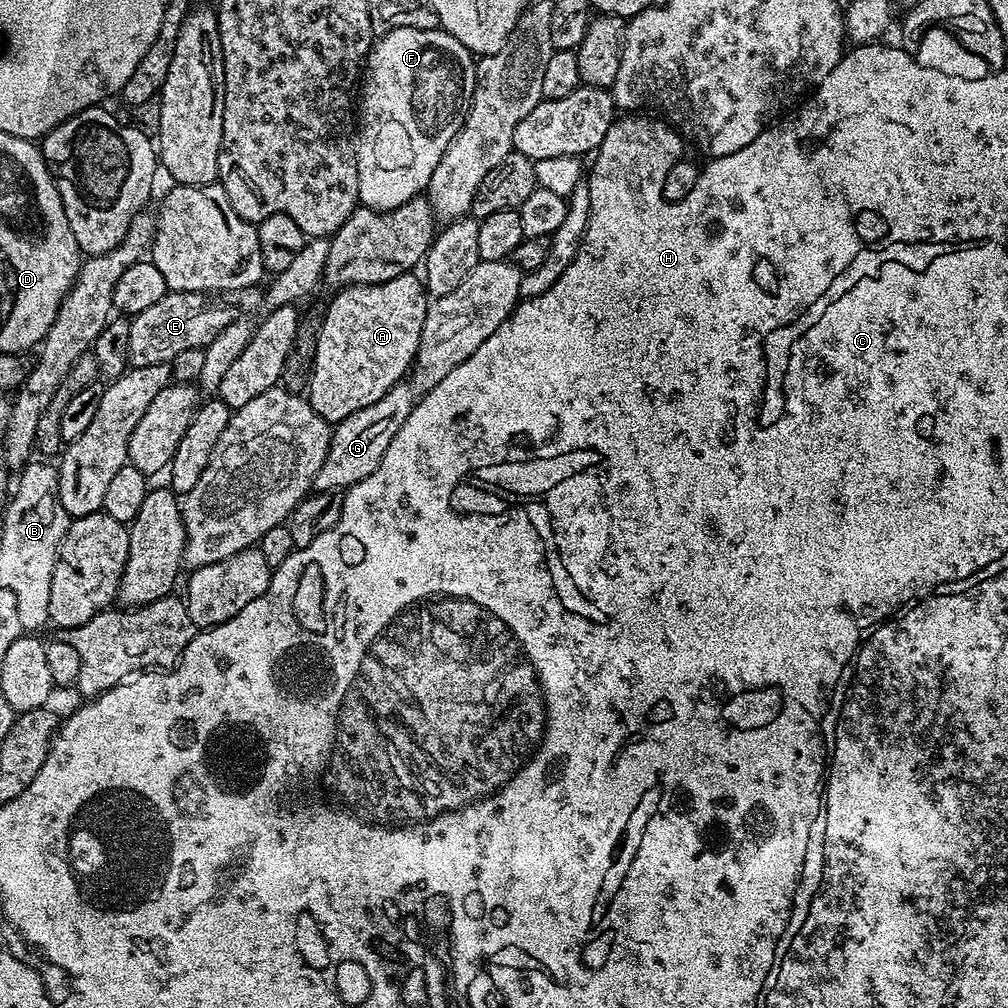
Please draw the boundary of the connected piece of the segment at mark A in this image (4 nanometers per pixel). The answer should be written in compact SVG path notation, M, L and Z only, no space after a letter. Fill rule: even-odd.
M416 274L390 278L390 282L381 284L354 284L350 288L339 289L333 296L336 297L329 302L324 321L318 324L316 357L306 399L323 420L335 426L350 414L374 405L409 375L422 338L422 322L426 322L430 297L421 277Z

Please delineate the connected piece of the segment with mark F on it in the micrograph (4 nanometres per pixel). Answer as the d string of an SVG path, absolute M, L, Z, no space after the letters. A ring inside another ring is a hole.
M439 26L430 30L390 30L373 43L362 72L362 91L358 96L356 157L358 194L363 207L372 208L375 212L394 212L403 209L403 204L410 203L419 192L421 195L427 189L430 174L434 174L438 162L442 162L446 146L450 146L450 142L464 125L464 119L470 110L475 81L474 53Z

